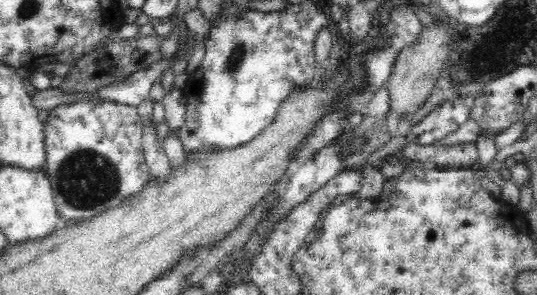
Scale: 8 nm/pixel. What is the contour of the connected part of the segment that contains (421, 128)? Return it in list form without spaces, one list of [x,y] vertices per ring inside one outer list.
[[[460,97],[444,101],[436,111],[412,125],[404,139],[417,145],[431,145],[469,121],[471,109]]]

